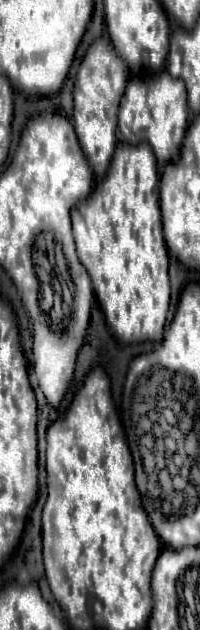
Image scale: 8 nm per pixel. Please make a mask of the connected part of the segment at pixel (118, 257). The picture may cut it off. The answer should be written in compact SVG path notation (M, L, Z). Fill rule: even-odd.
M118 144L112 164L104 180L94 188L88 200L80 202L72 210L74 242L80 262L86 266L98 304L104 312L106 324L114 336L124 344L138 342L160 342L166 324L166 312L170 306L170 284L168 284L168 250L162 236L160 204L158 204L158 168L154 154L146 144Z

